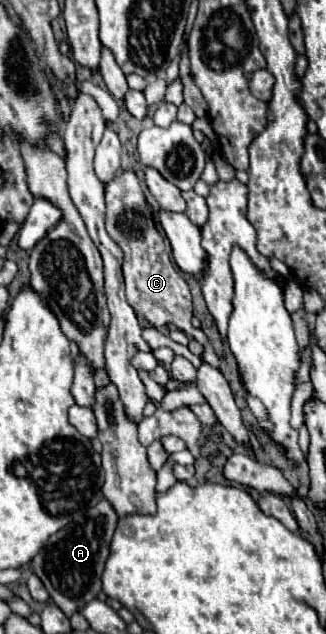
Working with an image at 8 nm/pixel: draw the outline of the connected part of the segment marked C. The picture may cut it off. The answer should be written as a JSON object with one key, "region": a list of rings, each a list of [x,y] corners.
{"region":[[[125,169],[117,171],[117,175],[105,185],[105,205],[107,205],[105,229],[109,237],[123,251],[123,277],[127,285],[129,305],[151,327],[161,329],[161,323],[171,323],[177,329],[191,335],[193,339],[197,339],[205,347],[203,361],[213,367],[219,367],[219,357],[215,355],[207,337],[203,335],[203,331],[191,325],[191,317],[193,317],[191,291],[171,261],[171,251],[165,243],[165,237],[157,229],[157,221],[153,215],[155,211],[145,199],[139,177],[133,171],[125,171]]]}

